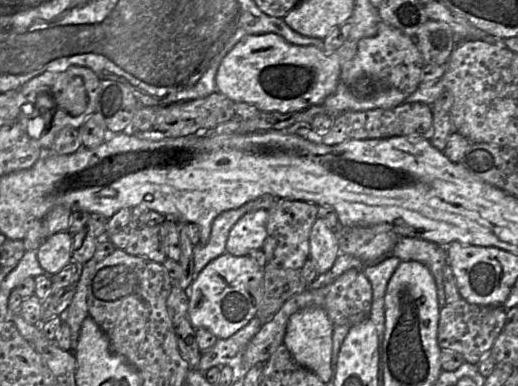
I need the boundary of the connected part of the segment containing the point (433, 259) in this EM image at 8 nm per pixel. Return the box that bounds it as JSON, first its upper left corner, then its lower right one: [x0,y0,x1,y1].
[391,237,447,309]

